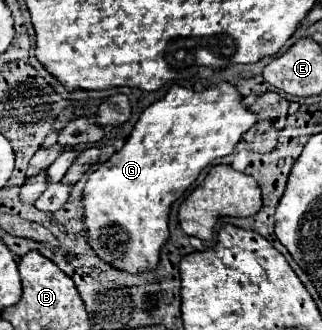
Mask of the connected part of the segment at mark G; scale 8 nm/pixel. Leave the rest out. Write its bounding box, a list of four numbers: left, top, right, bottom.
[84,83,256,273]

